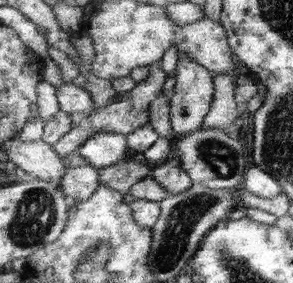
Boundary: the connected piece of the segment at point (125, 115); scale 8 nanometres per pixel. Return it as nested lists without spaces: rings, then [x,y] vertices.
[[[155,62],[151,65],[150,76],[139,82],[130,92],[123,95],[121,100],[116,100],[108,106],[94,109],[90,114],[78,118],[72,130],[63,136],[56,144],[55,150],[64,159],[66,154],[79,150],[83,142],[88,138],[93,137],[96,131],[114,131],[118,134],[125,134],[128,136],[130,133],[136,132],[139,128],[146,126],[150,122],[150,109],[151,104],[162,95],[164,90],[164,82],[168,80],[168,76],[164,69],[161,67],[161,62]]]

